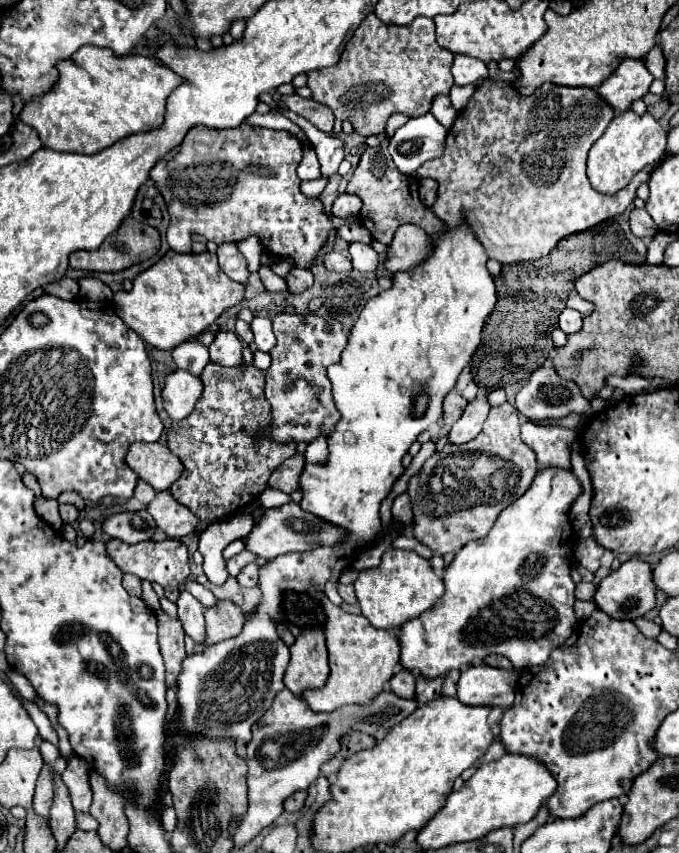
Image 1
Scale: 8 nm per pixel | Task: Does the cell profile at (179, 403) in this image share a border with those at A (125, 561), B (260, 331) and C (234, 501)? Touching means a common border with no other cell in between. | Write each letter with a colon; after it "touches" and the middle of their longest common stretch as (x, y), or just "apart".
A: apart
B: apart
C: touches (196, 401)

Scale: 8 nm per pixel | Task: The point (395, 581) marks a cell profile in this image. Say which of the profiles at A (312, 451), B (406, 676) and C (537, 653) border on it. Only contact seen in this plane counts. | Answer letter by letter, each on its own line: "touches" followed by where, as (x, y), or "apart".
A: apart
B: apart
C: touches (426, 610)

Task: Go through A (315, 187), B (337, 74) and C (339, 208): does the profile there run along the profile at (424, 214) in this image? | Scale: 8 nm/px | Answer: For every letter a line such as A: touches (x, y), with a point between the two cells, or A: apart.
A: apart
B: touches (395, 114)
C: touches (357, 197)

